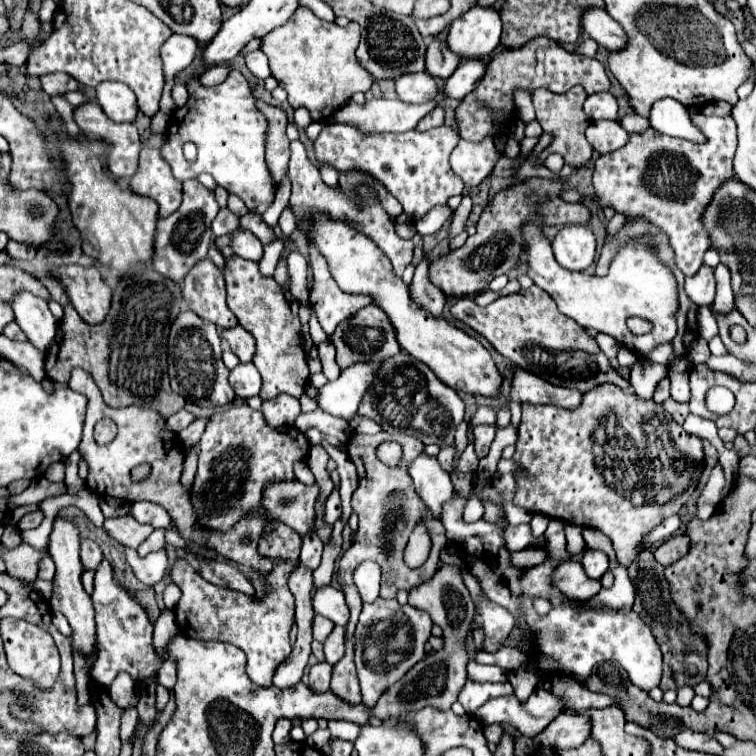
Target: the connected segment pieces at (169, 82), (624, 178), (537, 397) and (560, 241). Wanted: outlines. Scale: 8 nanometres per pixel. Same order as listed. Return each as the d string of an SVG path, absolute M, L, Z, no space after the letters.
M172 34L160 48L162 70L164 70L165 86L160 100L160 110L171 116L176 105L172 99L171 91L174 86L174 76L182 72L196 56L198 44L194 38L184 34Z
M696 114L696 116L692 116L692 122L706 134L706 138L708 138L706 144L692 144L682 138L670 138L670 136L660 134L654 128L650 128L644 134L632 134L630 142L624 148L614 150L610 154L602 154L594 166L594 190L600 196L598 202L604 208L612 206L616 212L626 214L628 222L636 216L644 216L648 222L662 228L670 238L670 244L676 252L676 264L684 272L684 276L692 276L698 272L698 268L704 262L706 250L710 250L710 246L712 246L702 216L704 216L708 204L712 202L712 196L716 194L716 190L726 180L734 178L732 158L736 152L736 122L732 116L718 118L718 116Z
M512 364L512 390L510 390L510 400L518 402L528 402L528 404L554 404L562 408L576 408L580 406L582 394L578 390L570 388L560 388L544 378L538 378L532 372L526 372Z
M570 224L558 232L552 248L560 266L580 272L594 262L596 238L586 226Z

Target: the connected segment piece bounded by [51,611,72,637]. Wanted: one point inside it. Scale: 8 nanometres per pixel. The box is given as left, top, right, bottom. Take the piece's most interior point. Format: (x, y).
(59, 620)

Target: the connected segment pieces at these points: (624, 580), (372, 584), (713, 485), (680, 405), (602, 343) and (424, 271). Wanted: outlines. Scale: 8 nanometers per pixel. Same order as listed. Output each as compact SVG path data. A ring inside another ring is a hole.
M610 561L609 571L614 575L614 586L608 588L608 590L602 588L594 597L584 601L584 605L588 608L601 608L604 606L612 606L612 608L632 607L636 589L632 586L632 580L628 578L626 568Z
M362 562L354 570L354 584L358 586L358 592L364 602L374 602L380 592L380 566L376 562Z
M716 466L712 470L712 474L710 474L710 480L708 480L702 496L698 498L698 504L696 504L698 506L696 516L700 520L708 520L714 514L714 510L716 510L716 506L720 502L722 488L724 488L724 472L722 472L722 466Z
M668 398L668 400L664 402L664 410L670 412L672 418L674 418L674 422L678 422L678 424L684 424L686 416L690 414L688 404L686 404L686 402L676 402L674 398Z
M598 334L596 336L596 342L598 342L598 346L602 348L602 352L606 353L608 358L616 358L616 354L618 354L618 342L612 338L612 336L606 336L606 334Z
M422 254L420 262L416 264L416 272L414 272L414 280L410 284L410 296L416 304L420 304L422 308L426 308L432 316L440 318L442 316L442 308L446 304L446 296L440 294L440 290L436 286L430 286L428 276L428 254Z

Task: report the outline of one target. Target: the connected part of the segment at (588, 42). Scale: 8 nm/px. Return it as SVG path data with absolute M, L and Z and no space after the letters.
M584 36L584 40L574 48L574 54L580 54L580 56L588 56L588 58L592 58L592 56L596 54L596 48L598 48L598 44L596 44L592 38Z

